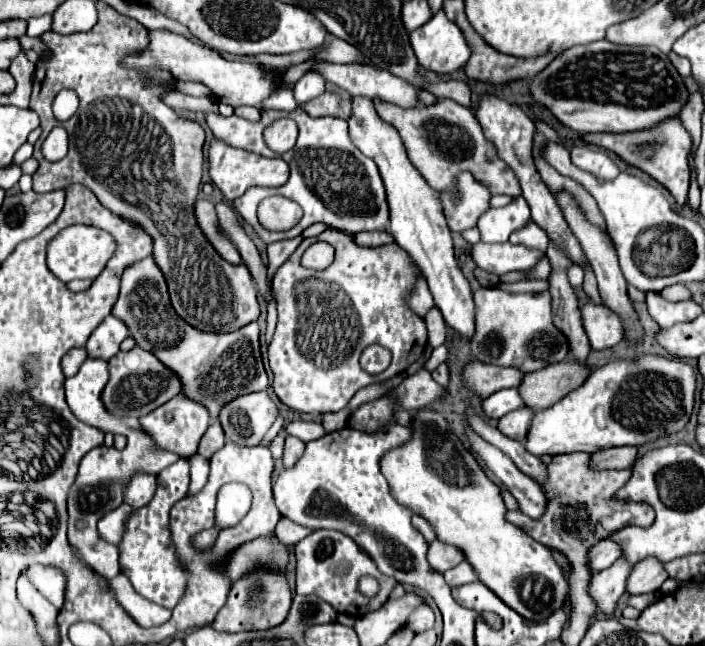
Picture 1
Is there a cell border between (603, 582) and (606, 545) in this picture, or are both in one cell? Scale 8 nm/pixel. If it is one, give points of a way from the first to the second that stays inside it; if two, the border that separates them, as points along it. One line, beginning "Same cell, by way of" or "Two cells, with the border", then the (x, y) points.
Two cells, with the border (597, 572), (601, 572), (601, 570), (609, 568), (609, 566), (613, 564), (615, 560), (618, 560), (623, 555)

